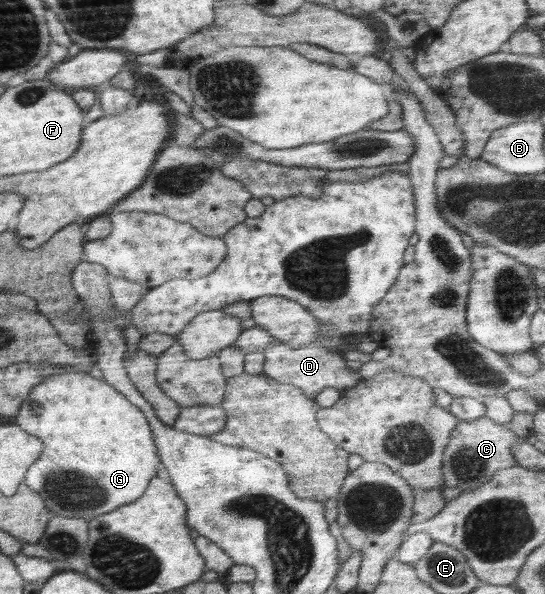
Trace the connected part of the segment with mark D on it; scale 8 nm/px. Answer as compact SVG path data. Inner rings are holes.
M273 343L266 347L263 352L265 363L262 374L279 381L279 383L289 383L299 387L307 397L311 397L313 400L325 388L350 389L350 387L363 380L361 372L347 368L342 352L331 351L323 346L292 347L286 343Z

